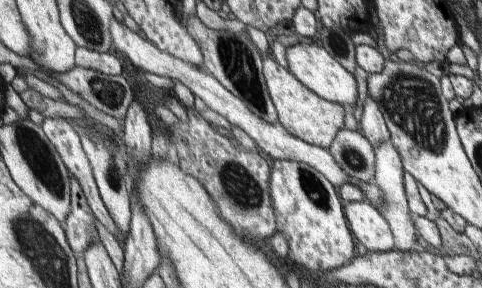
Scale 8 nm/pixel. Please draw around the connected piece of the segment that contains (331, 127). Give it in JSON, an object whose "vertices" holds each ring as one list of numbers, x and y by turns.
{"vertices":[[265,57,262,59,264,78,270,98,278,113,278,121,283,127,307,143,329,149,335,136,345,127,345,105,330,102,308,87,305,87,288,69,282,67,275,59]]}

